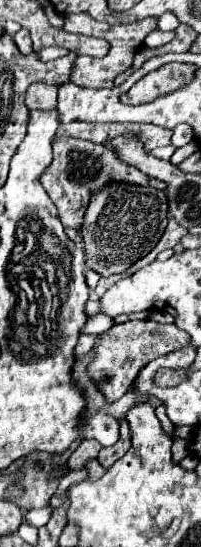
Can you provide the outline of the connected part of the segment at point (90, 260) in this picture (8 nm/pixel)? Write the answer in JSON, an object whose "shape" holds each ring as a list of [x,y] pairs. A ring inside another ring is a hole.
{"shape":[[[108,185],[92,195],[90,207],[84,217],[84,255],[86,267],[110,277],[124,273],[132,263],[148,255],[160,241],[168,221],[166,193],[152,187],[140,189],[138,185]]]}

